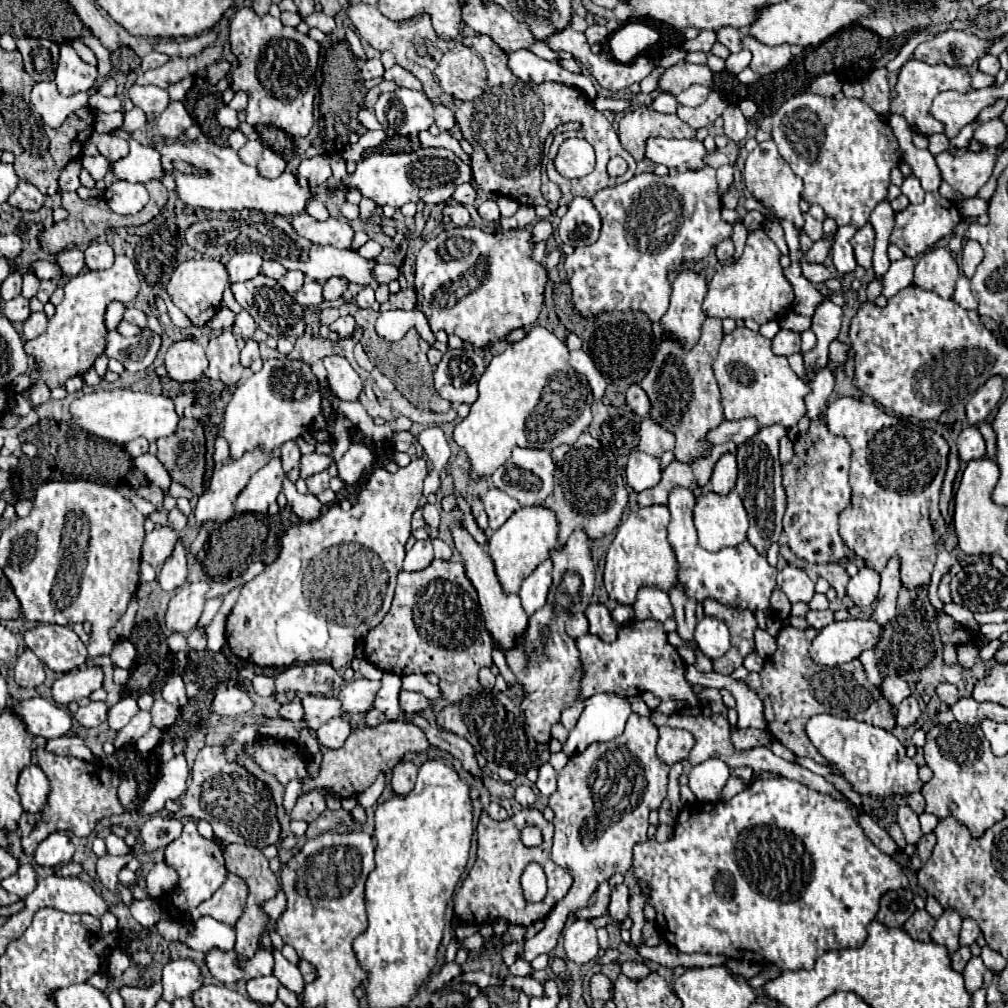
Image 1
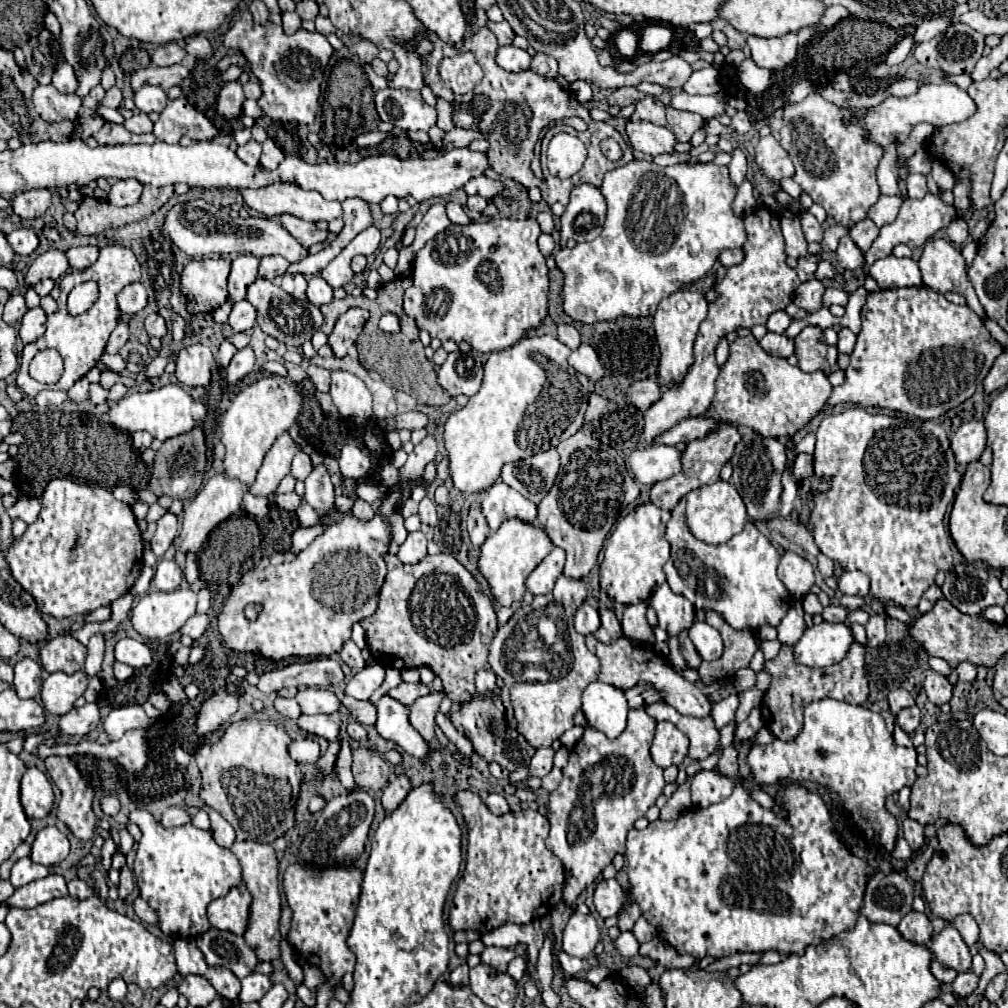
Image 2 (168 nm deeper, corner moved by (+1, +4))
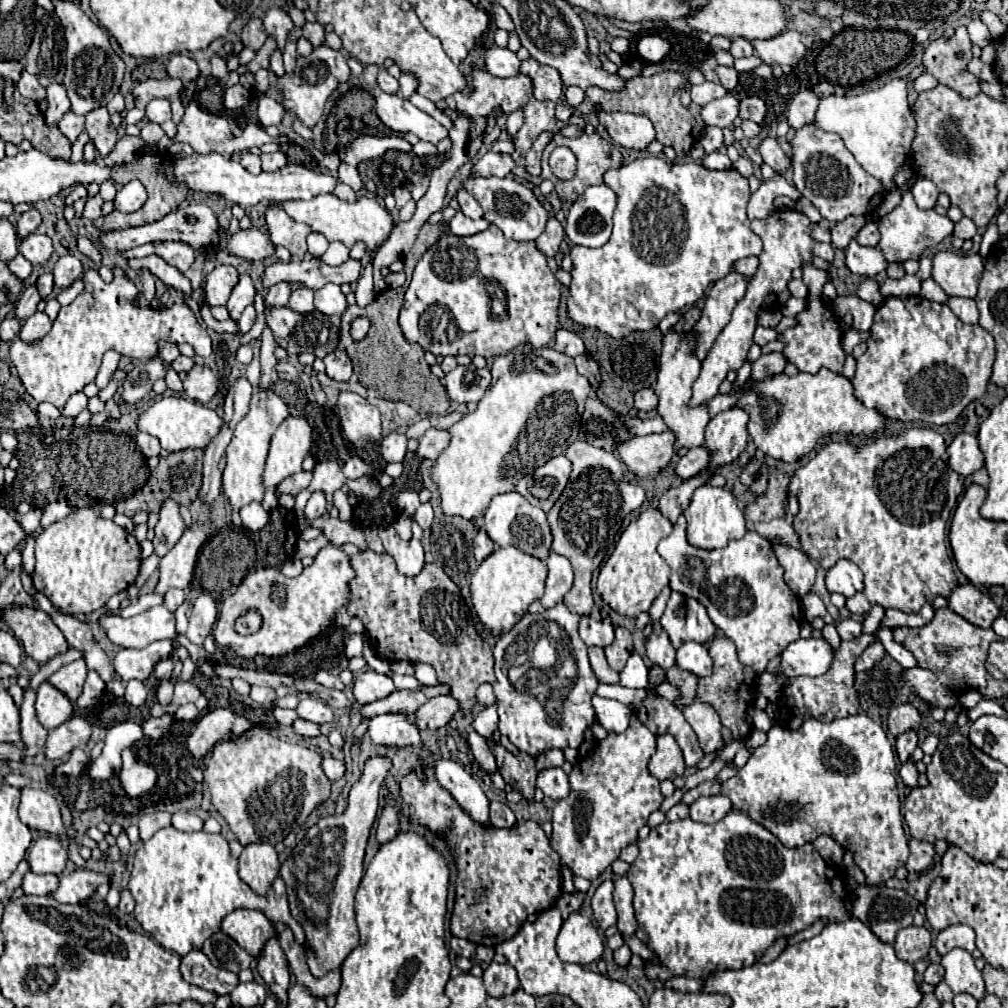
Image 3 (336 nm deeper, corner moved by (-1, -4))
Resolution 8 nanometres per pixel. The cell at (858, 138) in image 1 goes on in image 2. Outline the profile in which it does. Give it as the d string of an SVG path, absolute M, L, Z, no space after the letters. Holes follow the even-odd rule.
M818 93L808 95L800 103L786 103L780 145L796 167L794 181L814 203L826 209L830 219L852 229L868 217L868 209L880 197L876 169L884 157L884 149L866 137L860 111L842 109Z

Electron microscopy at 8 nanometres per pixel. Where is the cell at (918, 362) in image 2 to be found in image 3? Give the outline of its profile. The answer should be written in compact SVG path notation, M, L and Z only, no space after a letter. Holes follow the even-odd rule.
M920 295L906 299L886 299L876 309L868 349L858 357L858 369L852 379L856 397L870 409L878 409L890 419L898 421L924 421L946 425L952 423L962 409L986 393L994 363L994 339L980 325L962 323L948 305L928 301Z

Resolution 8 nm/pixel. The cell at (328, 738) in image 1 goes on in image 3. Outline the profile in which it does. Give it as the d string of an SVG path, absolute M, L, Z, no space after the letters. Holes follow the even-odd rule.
M296 719L292 723L292 729L302 735L302 737L318 737L320 735L320 725L316 723L310 723L310 721L304 721L304 719Z

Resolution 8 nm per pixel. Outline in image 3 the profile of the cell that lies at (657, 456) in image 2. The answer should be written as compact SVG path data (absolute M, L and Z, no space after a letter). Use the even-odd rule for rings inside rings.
M702 445L702 447L690 449L684 457L680 457L680 461L676 465L676 473L682 479L690 479L690 477L696 477L698 473L702 473L708 465L710 465L710 451Z

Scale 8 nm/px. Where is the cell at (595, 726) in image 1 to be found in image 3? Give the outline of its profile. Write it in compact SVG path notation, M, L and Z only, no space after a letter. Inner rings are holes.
M598 695L592 697L592 705L596 709L596 715L600 719L600 725L610 733L620 733L628 727L632 709L620 701L614 699L602 699Z

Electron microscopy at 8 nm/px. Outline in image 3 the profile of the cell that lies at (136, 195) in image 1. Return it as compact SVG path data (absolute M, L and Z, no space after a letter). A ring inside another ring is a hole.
M130 181L128 185L124 185L116 199L114 199L114 209L122 211L122 213L132 213L138 211L142 205L146 203L146 189L140 181Z

